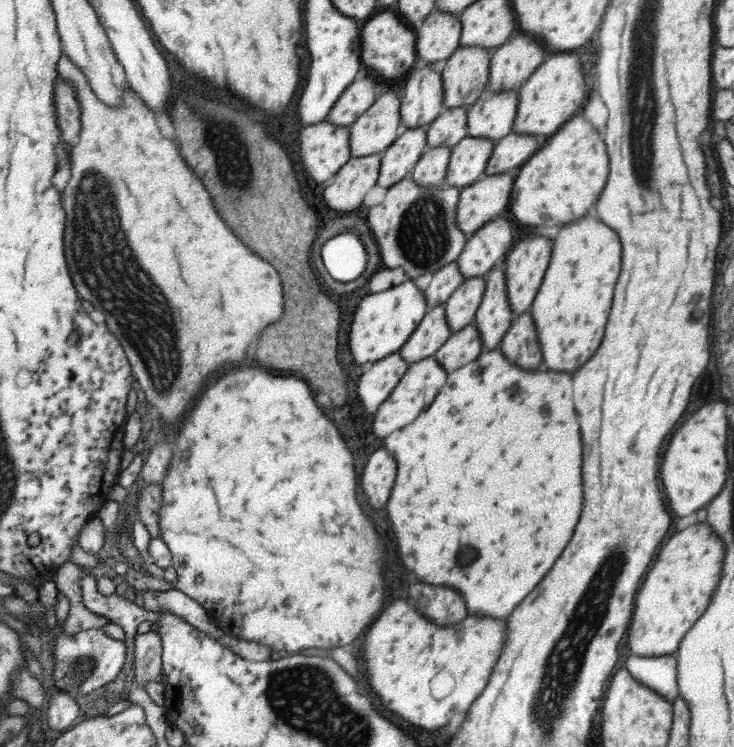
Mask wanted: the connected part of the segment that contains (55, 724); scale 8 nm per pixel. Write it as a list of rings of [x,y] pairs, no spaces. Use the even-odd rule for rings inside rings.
[[[65,692],[53,694],[47,700],[47,728],[52,731],[65,731],[73,726],[77,718],[79,708],[71,695]]]

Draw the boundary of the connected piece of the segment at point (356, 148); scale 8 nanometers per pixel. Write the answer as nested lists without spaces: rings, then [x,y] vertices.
[[[382,87],[373,104],[363,114],[359,115],[348,127],[349,158],[364,157],[381,153],[398,137],[399,98],[391,87]]]

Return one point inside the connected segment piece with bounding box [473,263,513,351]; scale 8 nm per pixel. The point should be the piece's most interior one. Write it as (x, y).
(493, 316)

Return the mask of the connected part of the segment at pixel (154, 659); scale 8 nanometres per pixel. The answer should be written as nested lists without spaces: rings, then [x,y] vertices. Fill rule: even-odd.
[[[155,627],[149,632],[135,634],[133,679],[144,688],[149,680],[158,681],[161,676],[161,644]]]

